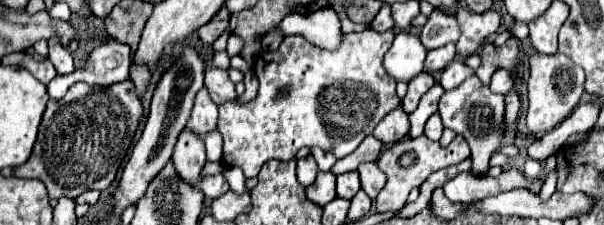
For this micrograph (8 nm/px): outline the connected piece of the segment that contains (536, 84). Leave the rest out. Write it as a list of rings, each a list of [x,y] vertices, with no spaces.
[[[533,53],[529,57],[529,81],[527,81],[527,95],[529,95],[527,129],[531,133],[545,133],[551,131],[555,125],[559,125],[563,119],[567,119],[583,95],[583,81],[585,81],[583,69],[575,65],[567,55]]]

